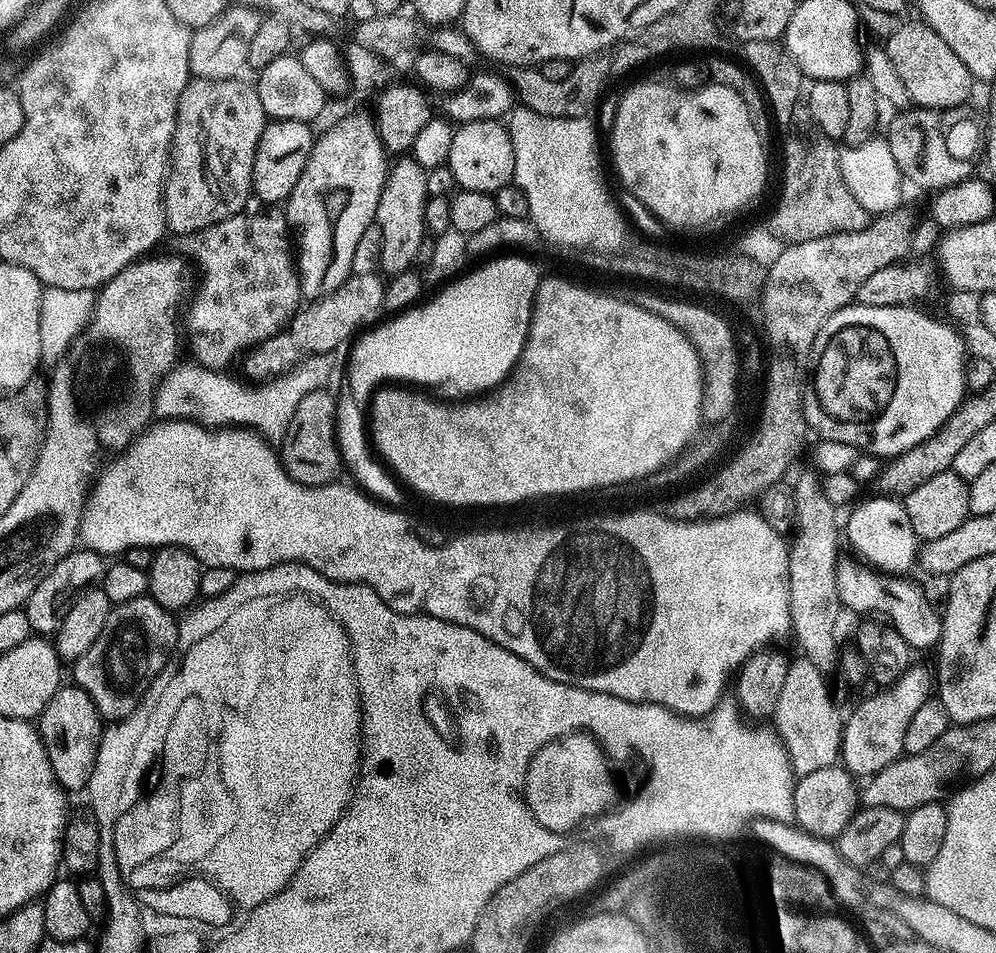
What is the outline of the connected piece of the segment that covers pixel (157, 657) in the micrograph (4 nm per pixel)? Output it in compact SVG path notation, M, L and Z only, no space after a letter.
M151 596L134 598L134 602L122 602L115 605L112 612L106 618L106 626L102 626L102 634L74 662L76 668L75 687L86 690L99 710L101 717L108 722L119 722L130 716L131 712L139 706L144 696L149 695L151 683L159 680L165 669L168 668L168 659L176 649L176 637L178 635L178 620L167 608L163 608L158 602L154 602Z

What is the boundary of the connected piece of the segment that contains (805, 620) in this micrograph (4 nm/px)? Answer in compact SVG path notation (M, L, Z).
M809 470L804 472L797 478L796 484L794 483L794 491L796 493L796 519L794 521L794 533L796 537L790 540L790 547L788 550L788 601L790 602L790 618L792 619L790 628L794 633L796 631L796 640L800 643L799 651L803 655L808 656L809 660L814 662L814 665L820 669L828 670L832 664L835 665L838 660L838 641L836 642L836 623L840 620L840 612L842 613L842 605L838 598L838 582L836 581L836 562L841 559L842 552L840 552L840 540L842 544L842 528L836 525L836 512L838 512L837 505L830 503L828 497L824 495L824 490L821 481L818 479L815 471Z

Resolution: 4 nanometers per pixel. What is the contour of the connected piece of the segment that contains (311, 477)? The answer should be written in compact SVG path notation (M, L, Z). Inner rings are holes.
M327 387L314 390L298 402L294 418L279 437L278 455L280 464L294 482L317 488L333 483L342 472L339 446L336 443L336 404L337 397Z

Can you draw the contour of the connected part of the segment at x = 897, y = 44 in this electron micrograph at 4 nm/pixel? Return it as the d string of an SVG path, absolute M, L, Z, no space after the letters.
M904 23L901 28L894 30L892 36L887 37L886 49L915 107L943 110L969 103L967 100L972 92L974 77L970 70L966 70L962 58L958 58L958 54L946 46L946 41L929 24Z

